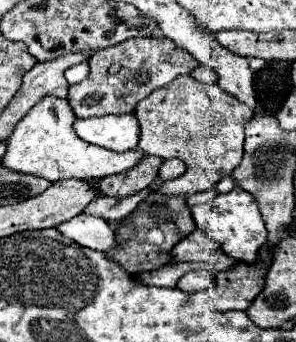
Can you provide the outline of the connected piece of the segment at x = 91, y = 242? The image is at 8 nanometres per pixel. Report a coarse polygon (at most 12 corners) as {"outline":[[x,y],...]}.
{"outline":[[80,213],[56,229],[94,251],[118,247],[112,225]]}

